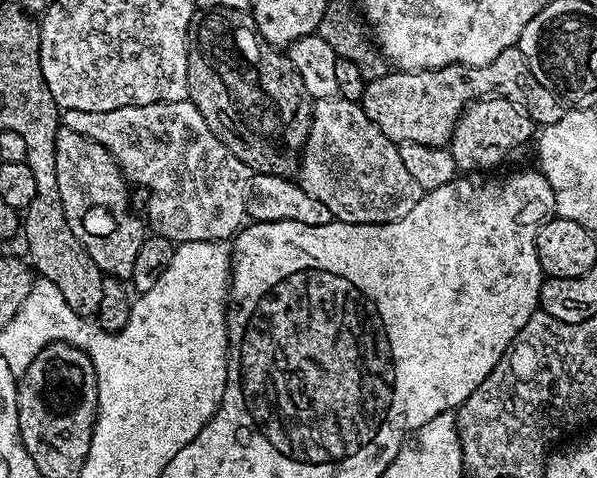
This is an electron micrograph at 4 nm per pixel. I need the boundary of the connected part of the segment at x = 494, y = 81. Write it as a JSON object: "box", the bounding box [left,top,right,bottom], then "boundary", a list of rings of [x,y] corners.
{"box":[362,47,566,147],"boundary":[[[513,47],[502,51],[498,59],[485,65],[447,65],[441,69],[389,71],[381,78],[365,84],[362,104],[366,116],[389,141],[422,143],[426,147],[447,146],[452,140],[457,121],[468,106],[492,94],[527,107],[537,126],[557,123],[564,115],[566,106],[551,88],[543,84],[540,86],[536,80],[537,74],[530,71],[526,55],[522,55],[519,47]]]}

